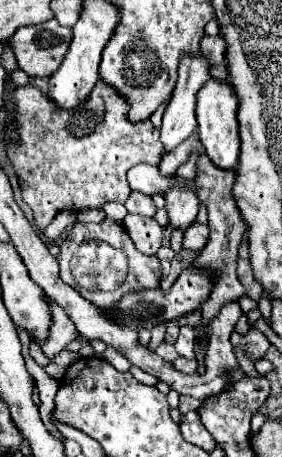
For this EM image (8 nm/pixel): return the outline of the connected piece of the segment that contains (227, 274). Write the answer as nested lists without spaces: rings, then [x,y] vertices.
[[[200,154],[198,156],[198,172],[196,172],[196,178],[192,180],[194,182],[194,192],[196,196],[200,198],[202,204],[206,204],[206,210],[208,210],[208,228],[210,228],[210,238],[206,242],[206,246],[200,250],[200,254],[196,256],[194,260],[194,266],[200,266],[200,268],[212,268],[216,270],[216,282],[214,282],[214,294],[202,304],[202,326],[196,328],[196,338],[198,340],[204,340],[206,342],[206,324],[212,316],[218,314],[218,310],[226,304],[226,302],[232,302],[232,300],[238,300],[240,296],[246,294],[244,286],[238,282],[236,278],[236,256],[238,256],[238,244],[242,242],[244,238],[244,232],[246,232],[246,224],[242,222],[242,214],[238,212],[238,206],[234,204],[234,196],[232,196],[232,184],[236,180],[236,172],[234,170],[222,170],[218,166],[212,164],[212,160],[206,156],[206,154]]]

